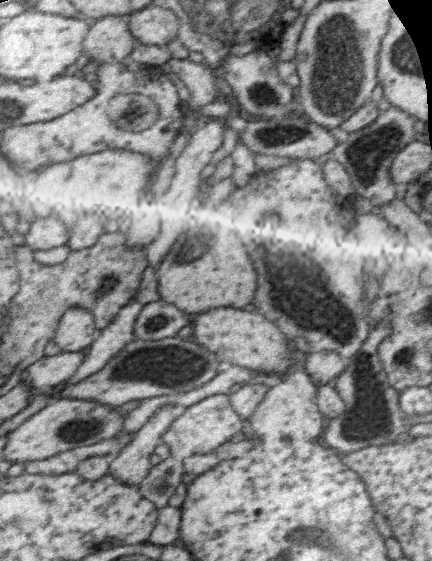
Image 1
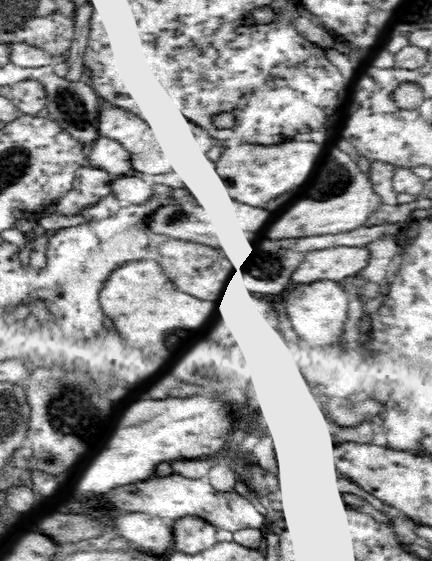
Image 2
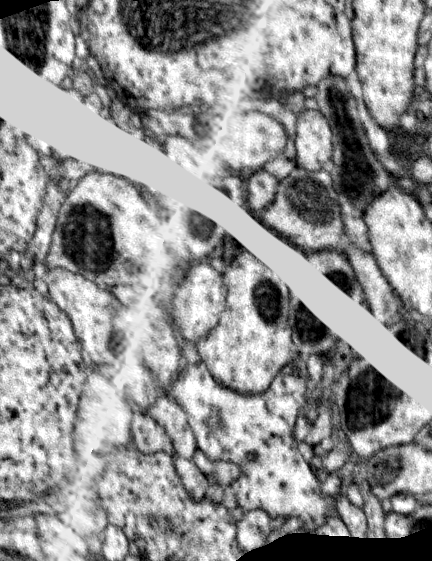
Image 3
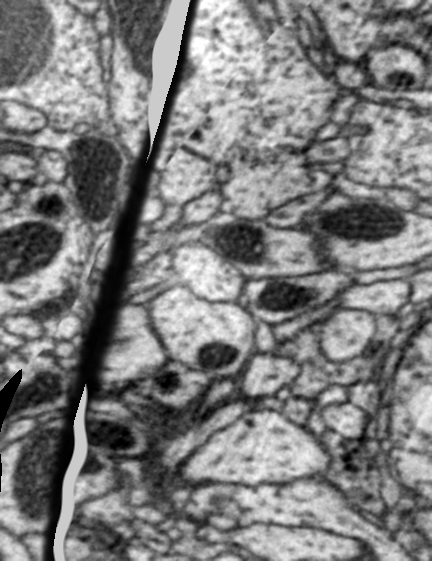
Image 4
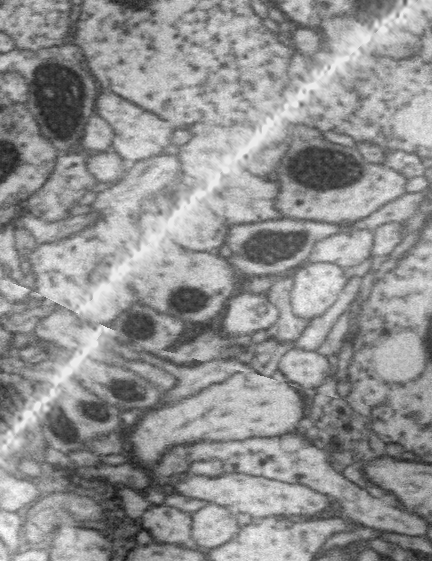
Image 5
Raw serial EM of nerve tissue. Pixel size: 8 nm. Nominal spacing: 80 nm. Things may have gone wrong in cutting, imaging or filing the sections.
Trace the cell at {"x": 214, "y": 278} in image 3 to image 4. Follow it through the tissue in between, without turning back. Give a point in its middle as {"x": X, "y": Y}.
{"x": 207, "y": 272}

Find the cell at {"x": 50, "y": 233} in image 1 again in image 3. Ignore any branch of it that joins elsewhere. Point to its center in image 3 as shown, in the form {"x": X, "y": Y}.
{"x": 313, "y": 138}

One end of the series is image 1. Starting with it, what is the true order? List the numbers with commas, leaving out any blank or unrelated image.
1, 4, 5, 2, 3

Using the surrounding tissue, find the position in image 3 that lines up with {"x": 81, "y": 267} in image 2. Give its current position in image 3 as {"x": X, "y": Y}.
{"x": 237, "y": 413}

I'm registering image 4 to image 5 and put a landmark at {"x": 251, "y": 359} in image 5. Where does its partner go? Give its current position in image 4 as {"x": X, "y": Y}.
{"x": 282, "y": 412}

